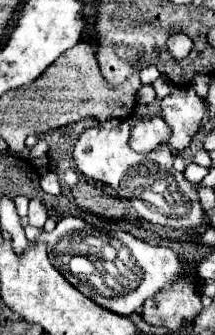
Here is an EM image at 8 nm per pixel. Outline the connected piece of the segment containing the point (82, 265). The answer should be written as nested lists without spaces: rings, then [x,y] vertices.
[[[75,216],[59,220],[53,232],[43,232],[39,238],[49,246],[51,264],[81,294],[121,316],[139,312],[143,302],[163,290],[163,286],[199,278],[197,264],[183,260],[171,248],[151,246],[121,230],[97,230],[87,220]]]

